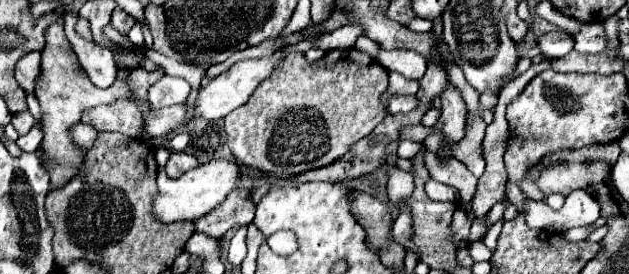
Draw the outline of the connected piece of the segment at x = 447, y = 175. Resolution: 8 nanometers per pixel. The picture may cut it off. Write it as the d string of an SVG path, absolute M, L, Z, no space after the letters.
M422 145L422 153L424 153L426 167L428 167L428 173L430 173L432 179L456 187L458 193L460 193L460 199L464 199L464 201L470 201L472 199L472 195L476 191L476 181L478 179L470 173L470 169L464 163L460 163L458 159L452 157L452 161L446 161L446 165L444 165L424 145Z

